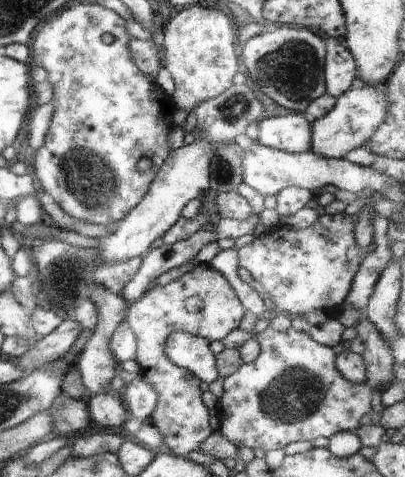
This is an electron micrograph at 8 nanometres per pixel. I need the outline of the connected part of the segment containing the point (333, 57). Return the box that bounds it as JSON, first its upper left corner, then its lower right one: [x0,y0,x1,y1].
[324,35,357,98]

